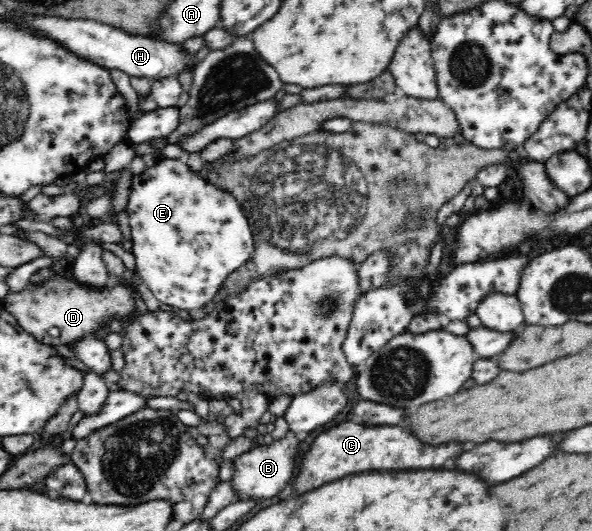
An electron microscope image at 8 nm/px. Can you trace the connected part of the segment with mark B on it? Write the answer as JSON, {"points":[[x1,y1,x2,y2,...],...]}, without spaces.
{"points":[[289,430,285,436,274,439,271,444,259,445,236,458,234,460,236,470,231,481,233,489,239,493,239,498,273,498,273,496,277,496,287,486,287,482,293,478,302,437]]}

